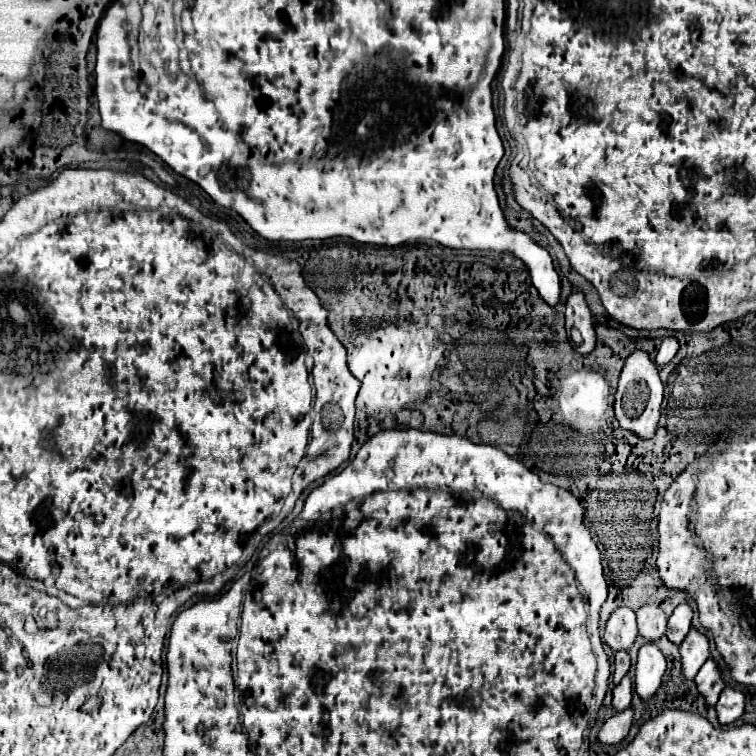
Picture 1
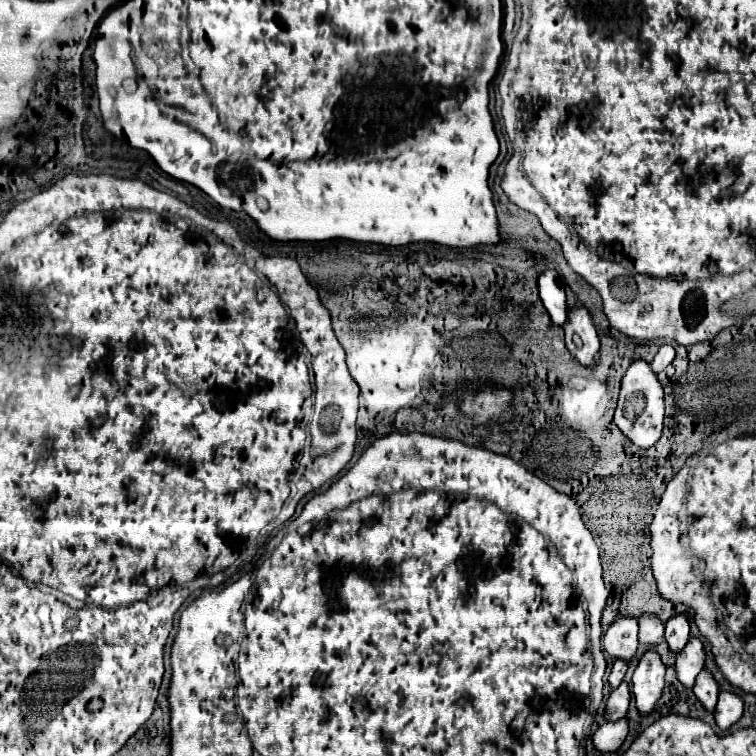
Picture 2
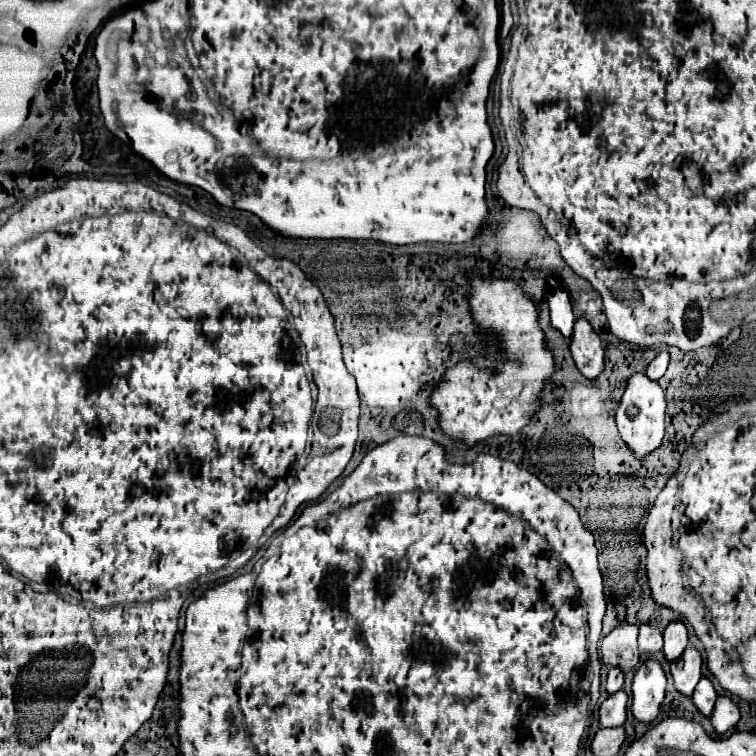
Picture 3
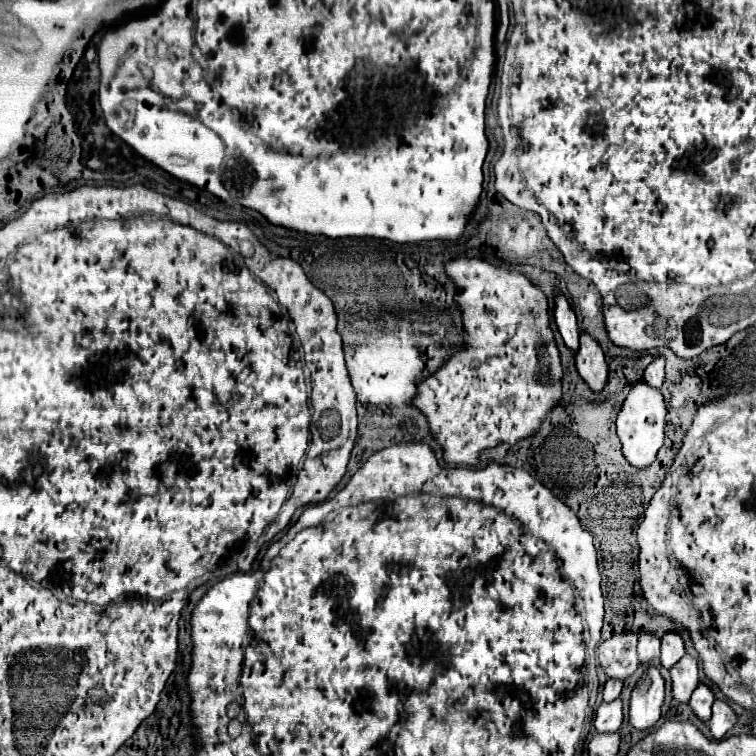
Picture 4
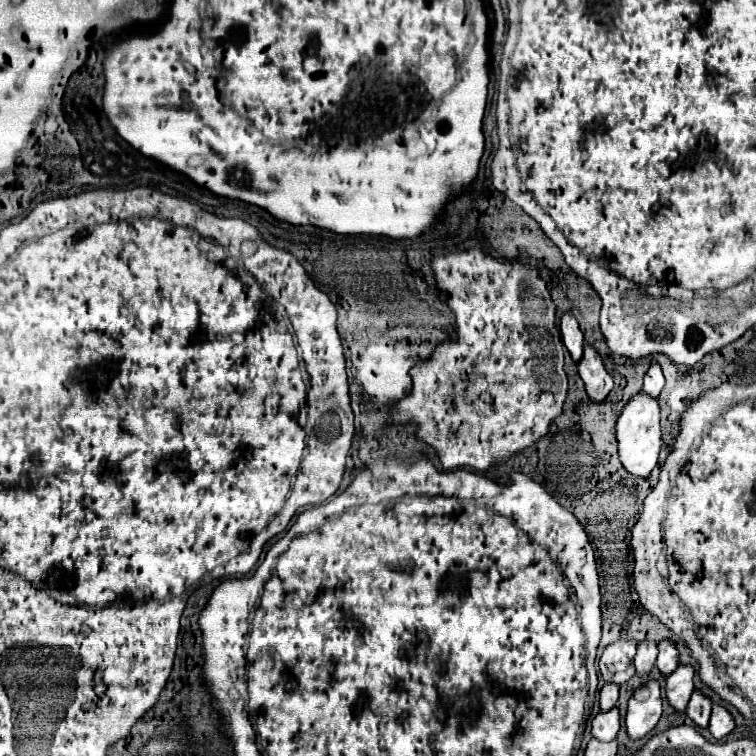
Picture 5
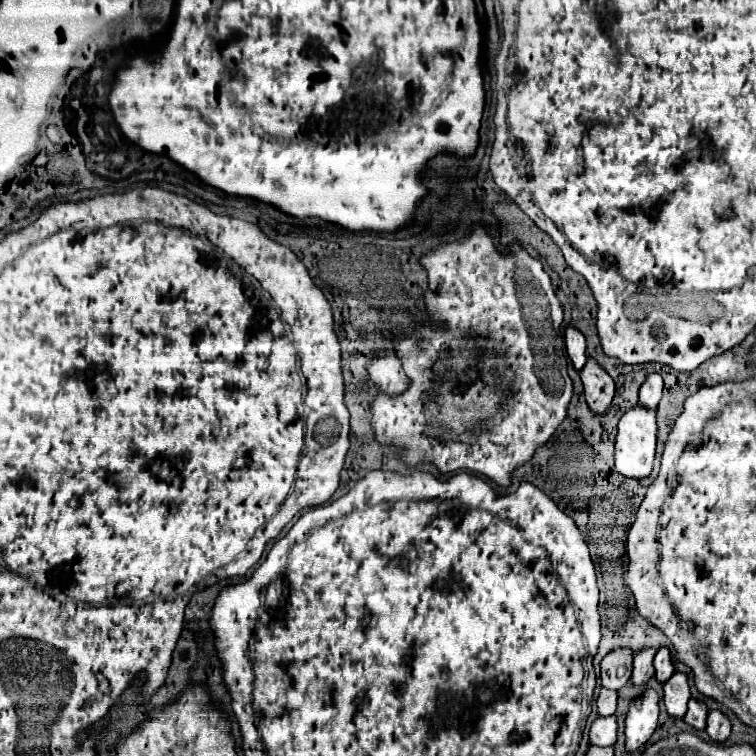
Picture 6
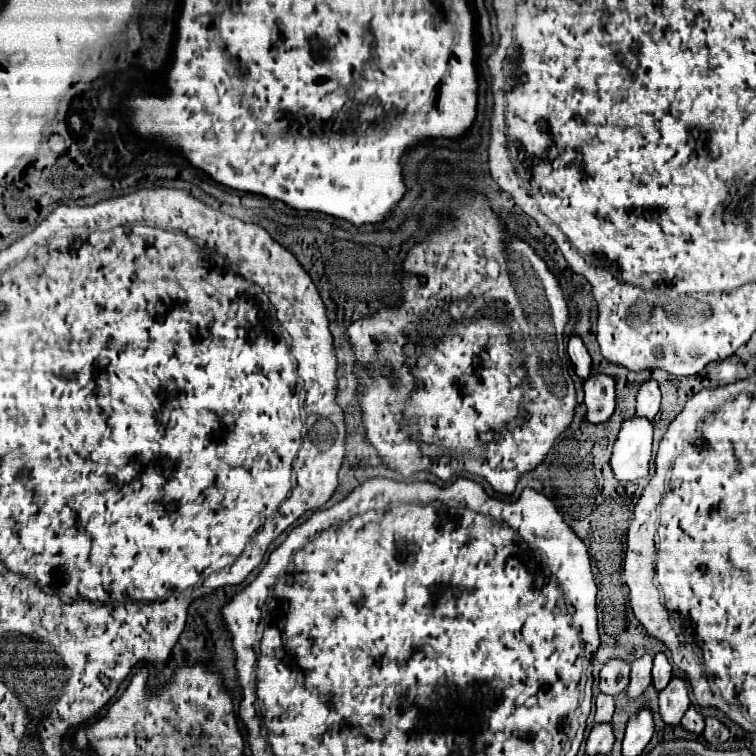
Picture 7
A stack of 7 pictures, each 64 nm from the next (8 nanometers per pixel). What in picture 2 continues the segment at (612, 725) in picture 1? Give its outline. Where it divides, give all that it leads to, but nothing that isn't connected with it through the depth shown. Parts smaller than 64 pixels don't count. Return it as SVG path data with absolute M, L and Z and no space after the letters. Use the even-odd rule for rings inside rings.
M618 720L616 724L604 724L600 726L594 736L592 736L592 742L594 742L594 748L598 752L616 752L624 738L628 736L628 720Z

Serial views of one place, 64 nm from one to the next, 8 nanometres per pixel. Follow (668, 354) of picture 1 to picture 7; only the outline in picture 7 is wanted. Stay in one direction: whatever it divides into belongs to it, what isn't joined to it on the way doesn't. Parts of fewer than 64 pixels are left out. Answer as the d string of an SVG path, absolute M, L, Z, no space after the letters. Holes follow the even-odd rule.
M654 380L646 382L640 392L638 392L638 398L636 398L636 416L642 416L642 418L648 418L650 422L654 420L658 408L660 408L660 388Z

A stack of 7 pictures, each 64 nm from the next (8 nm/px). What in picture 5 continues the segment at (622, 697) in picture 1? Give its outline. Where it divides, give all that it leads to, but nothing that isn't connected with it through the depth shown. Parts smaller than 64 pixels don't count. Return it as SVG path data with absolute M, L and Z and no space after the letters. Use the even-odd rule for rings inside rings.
M612 708L612 712L600 712L592 720L590 734L600 742L610 742L616 738L620 730L620 714L618 708Z

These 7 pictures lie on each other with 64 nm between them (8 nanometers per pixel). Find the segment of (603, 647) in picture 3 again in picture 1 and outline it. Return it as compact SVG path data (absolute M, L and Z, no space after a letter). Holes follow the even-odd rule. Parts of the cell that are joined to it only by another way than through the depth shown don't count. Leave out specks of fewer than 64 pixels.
M620 606L618 610L612 612L606 632L604 632L604 642L610 646L612 652L618 650L630 650L632 644L636 642L638 628L636 628L636 614L630 608Z

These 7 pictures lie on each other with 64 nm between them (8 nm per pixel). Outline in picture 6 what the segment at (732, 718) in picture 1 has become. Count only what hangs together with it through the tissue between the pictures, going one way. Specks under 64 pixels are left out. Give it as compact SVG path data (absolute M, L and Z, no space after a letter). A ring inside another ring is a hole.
M712 710L708 714L708 726L706 732L710 736L710 740L714 742L724 742L730 736L730 720L720 712L720 710Z

